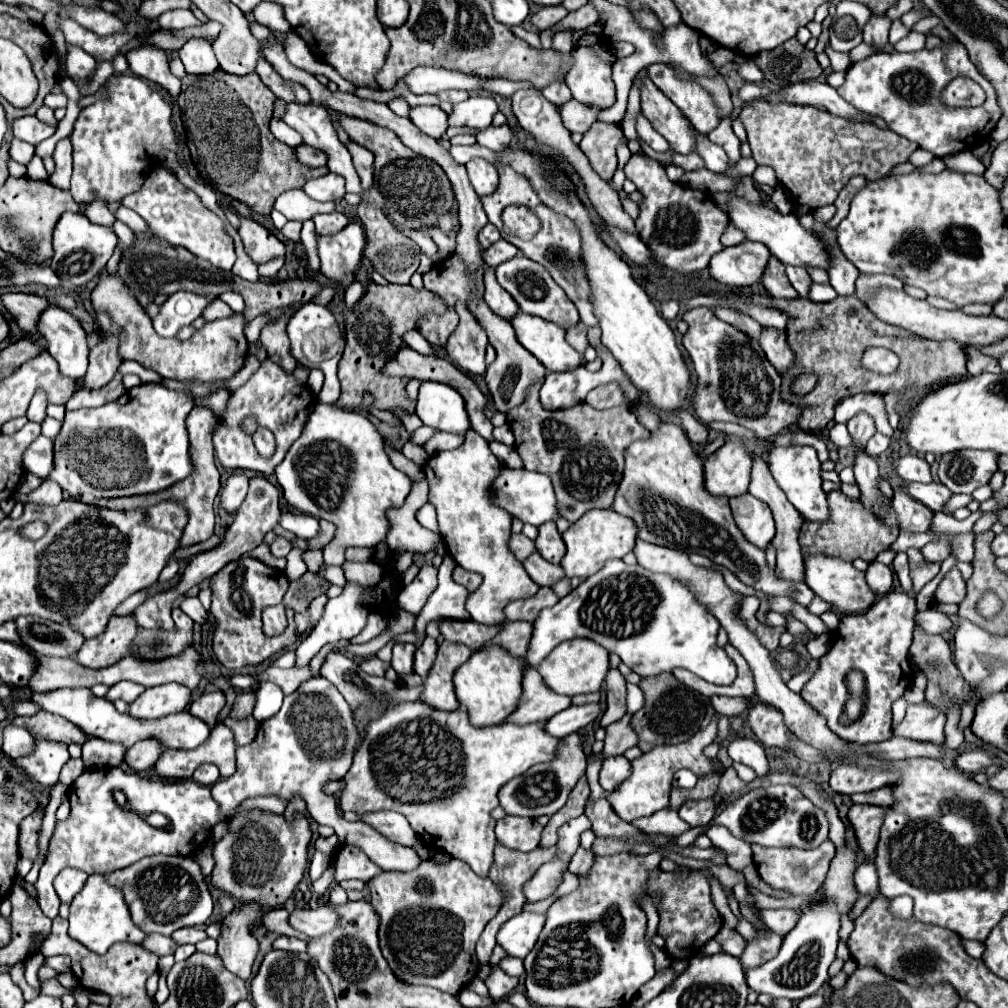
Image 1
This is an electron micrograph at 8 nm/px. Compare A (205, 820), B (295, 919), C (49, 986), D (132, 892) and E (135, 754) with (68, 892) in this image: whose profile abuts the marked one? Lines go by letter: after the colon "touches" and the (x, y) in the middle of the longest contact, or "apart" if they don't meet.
A: touches (57, 875)
B: apart
C: apart
D: apart
E: apart

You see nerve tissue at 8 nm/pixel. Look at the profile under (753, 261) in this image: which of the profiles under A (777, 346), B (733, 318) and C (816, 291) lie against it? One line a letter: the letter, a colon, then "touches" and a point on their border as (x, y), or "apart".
A: apart
B: apart
C: apart

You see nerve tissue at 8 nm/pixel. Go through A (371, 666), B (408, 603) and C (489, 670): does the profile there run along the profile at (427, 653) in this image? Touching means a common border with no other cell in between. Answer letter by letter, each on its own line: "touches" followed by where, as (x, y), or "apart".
A: apart
B: apart
C: apart

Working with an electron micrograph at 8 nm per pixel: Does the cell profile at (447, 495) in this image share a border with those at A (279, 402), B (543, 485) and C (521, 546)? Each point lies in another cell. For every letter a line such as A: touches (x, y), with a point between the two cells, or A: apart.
A: apart
B: touches (492, 497)
C: touches (511, 550)

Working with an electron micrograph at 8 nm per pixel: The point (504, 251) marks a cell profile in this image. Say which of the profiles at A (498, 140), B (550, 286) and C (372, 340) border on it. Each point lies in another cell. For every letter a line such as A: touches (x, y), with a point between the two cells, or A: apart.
A: apart
B: touches (506, 259)
C: apart

